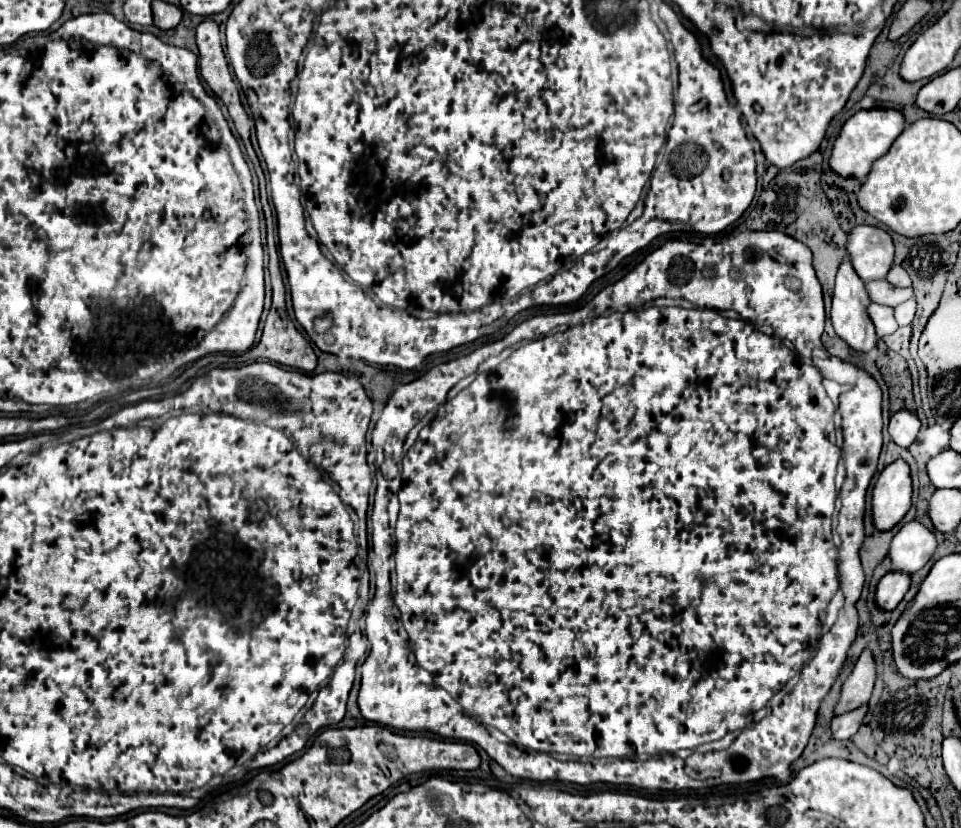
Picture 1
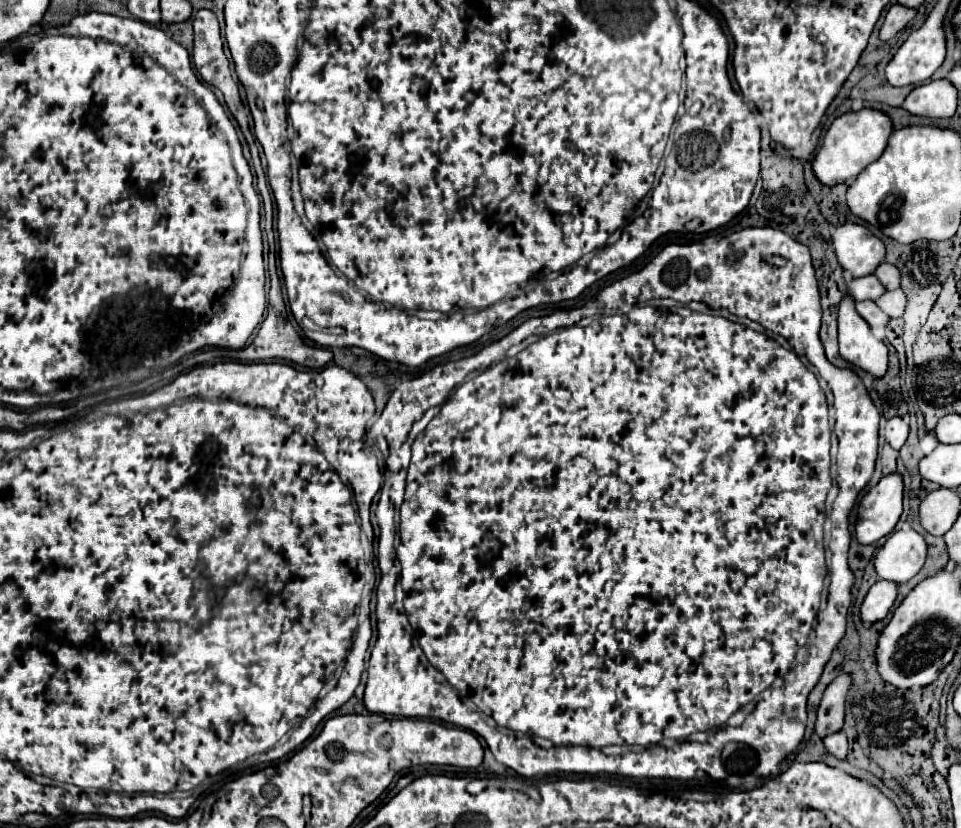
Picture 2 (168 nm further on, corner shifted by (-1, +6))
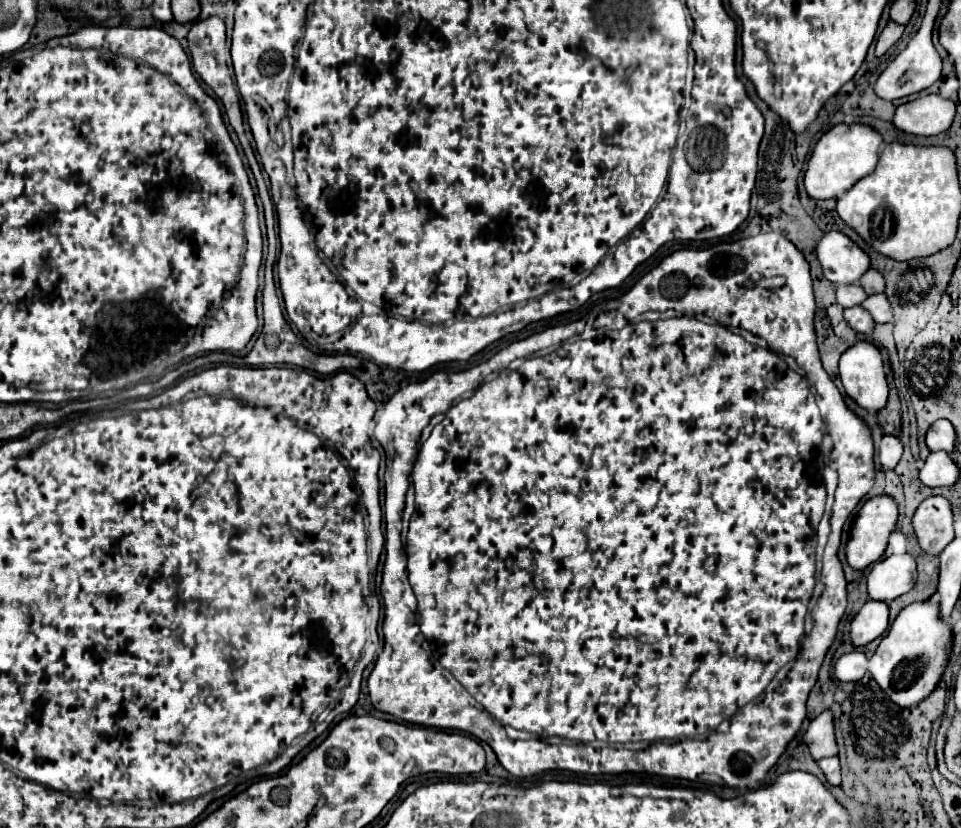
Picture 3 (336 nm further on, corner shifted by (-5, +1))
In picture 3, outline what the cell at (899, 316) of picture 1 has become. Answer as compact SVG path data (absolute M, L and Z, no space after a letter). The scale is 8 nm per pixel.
M882 293L866 297L864 303L862 303L862 307L872 315L874 323L890 323L890 321L892 321L890 303L888 303L886 295L882 295Z

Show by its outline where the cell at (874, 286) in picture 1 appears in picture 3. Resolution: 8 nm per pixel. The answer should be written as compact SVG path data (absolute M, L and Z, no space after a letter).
M858 283L852 285L838 285L836 287L836 303L842 307L854 307L864 301L866 293Z

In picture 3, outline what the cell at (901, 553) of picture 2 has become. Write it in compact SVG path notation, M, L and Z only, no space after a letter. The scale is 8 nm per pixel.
M908 553L890 555L872 565L868 573L868 597L872 601L892 603L896 597L908 593L916 581L916 559Z

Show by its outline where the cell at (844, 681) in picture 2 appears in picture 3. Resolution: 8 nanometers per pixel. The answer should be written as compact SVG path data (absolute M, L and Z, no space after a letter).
M824 711L808 725L806 733L802 735L802 743L810 749L814 761L820 761L824 757L834 757L838 753L834 739L834 721L830 711Z

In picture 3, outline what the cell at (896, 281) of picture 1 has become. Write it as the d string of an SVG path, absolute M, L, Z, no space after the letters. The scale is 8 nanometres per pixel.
M868 269L862 277L860 277L860 287L868 293L868 295L874 295L874 293L884 293L884 277L874 271L874 269Z

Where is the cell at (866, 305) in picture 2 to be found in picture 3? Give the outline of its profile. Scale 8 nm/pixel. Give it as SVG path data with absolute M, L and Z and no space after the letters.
M862 307L844 309L844 321L846 321L856 333L862 333L862 335L870 335L870 333L872 333L872 327L874 327L872 317L870 317L868 311L864 311Z

